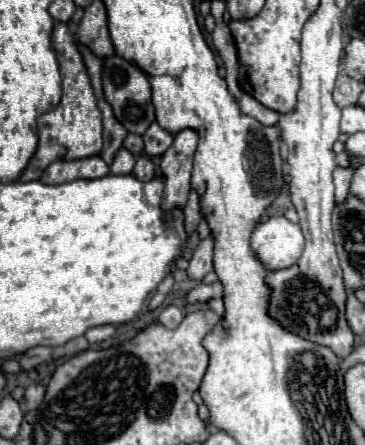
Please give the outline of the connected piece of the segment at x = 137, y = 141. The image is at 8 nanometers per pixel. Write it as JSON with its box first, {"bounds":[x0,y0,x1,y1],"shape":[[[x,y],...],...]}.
{"bounds":[123,134,143,158],"shape":[[[127,134],[123,146],[125,146],[129,152],[133,152],[135,158],[139,158],[139,156],[143,154],[143,140],[141,140],[141,136],[137,136],[137,134]]]}

